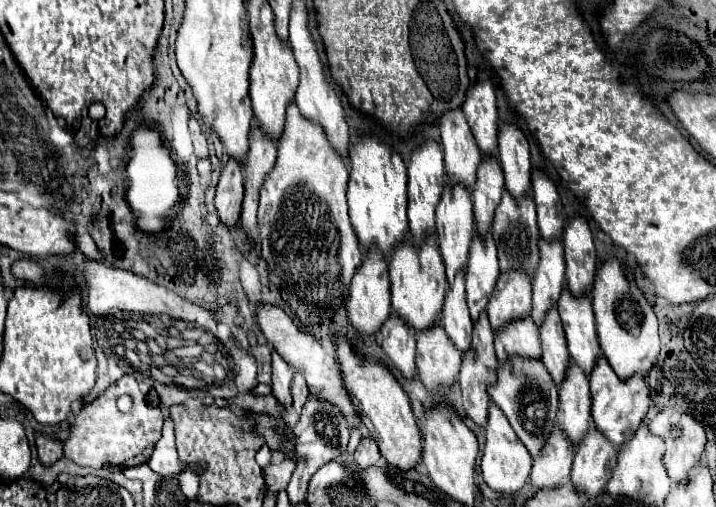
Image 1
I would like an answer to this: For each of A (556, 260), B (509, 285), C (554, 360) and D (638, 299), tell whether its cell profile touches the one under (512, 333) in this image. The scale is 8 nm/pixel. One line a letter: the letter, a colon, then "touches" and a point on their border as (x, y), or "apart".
A: touches (533, 320)
B: touches (511, 321)
C: touches (539, 342)
D: apart

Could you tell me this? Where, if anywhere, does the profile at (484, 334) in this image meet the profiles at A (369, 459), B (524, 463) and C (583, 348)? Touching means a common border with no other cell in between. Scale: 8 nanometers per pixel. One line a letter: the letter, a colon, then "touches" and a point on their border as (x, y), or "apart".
A: apart
B: touches (487, 413)
C: apart

